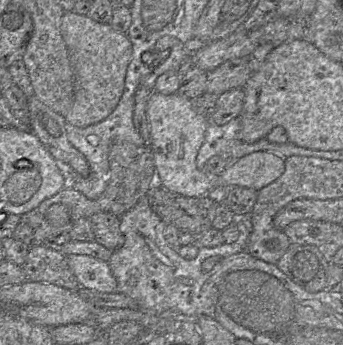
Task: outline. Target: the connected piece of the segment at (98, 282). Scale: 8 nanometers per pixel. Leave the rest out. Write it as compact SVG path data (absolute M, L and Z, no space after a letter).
M68 255L67 260L81 288L101 293L117 292L117 281L108 262L88 255Z

